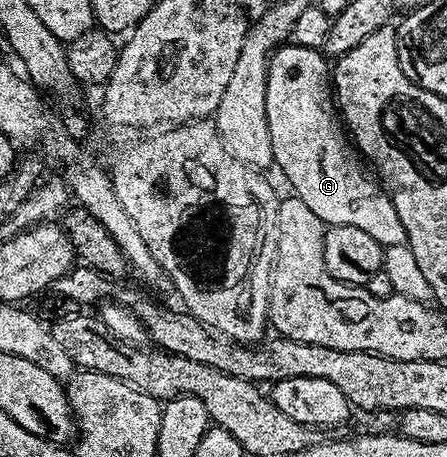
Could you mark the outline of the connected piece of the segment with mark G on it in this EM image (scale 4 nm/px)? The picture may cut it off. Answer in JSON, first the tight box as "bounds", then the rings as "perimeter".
{"bounds":[266,44,408,248],"perimeter":[[[285,44],[273,50],[268,59],[266,120],[270,128],[275,165],[280,165],[281,172],[296,189],[293,190],[295,197],[301,198],[328,226],[357,226],[362,228],[362,232],[370,232],[370,236],[374,236],[374,240],[378,240],[378,244],[385,248],[405,245],[408,237],[402,228],[402,220],[398,220],[398,212],[394,212],[394,204],[388,199],[381,183],[371,173],[368,175],[364,171],[365,163],[358,157],[338,117],[338,107],[330,85],[330,62],[327,60],[321,51],[295,44]]]}

